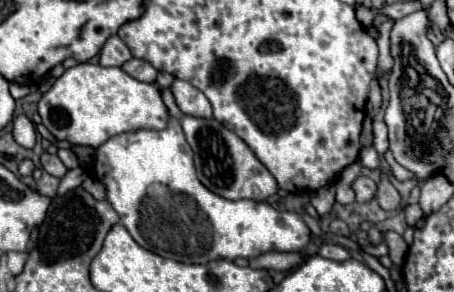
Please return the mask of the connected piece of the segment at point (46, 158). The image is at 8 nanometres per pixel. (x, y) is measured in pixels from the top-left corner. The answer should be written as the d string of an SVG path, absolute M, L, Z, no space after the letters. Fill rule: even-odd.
M42 153L42 167L44 167L44 171L48 171L50 175L54 175L54 177L64 177L66 175L66 167L64 167L64 163L58 159L58 155L50 155L50 153Z

